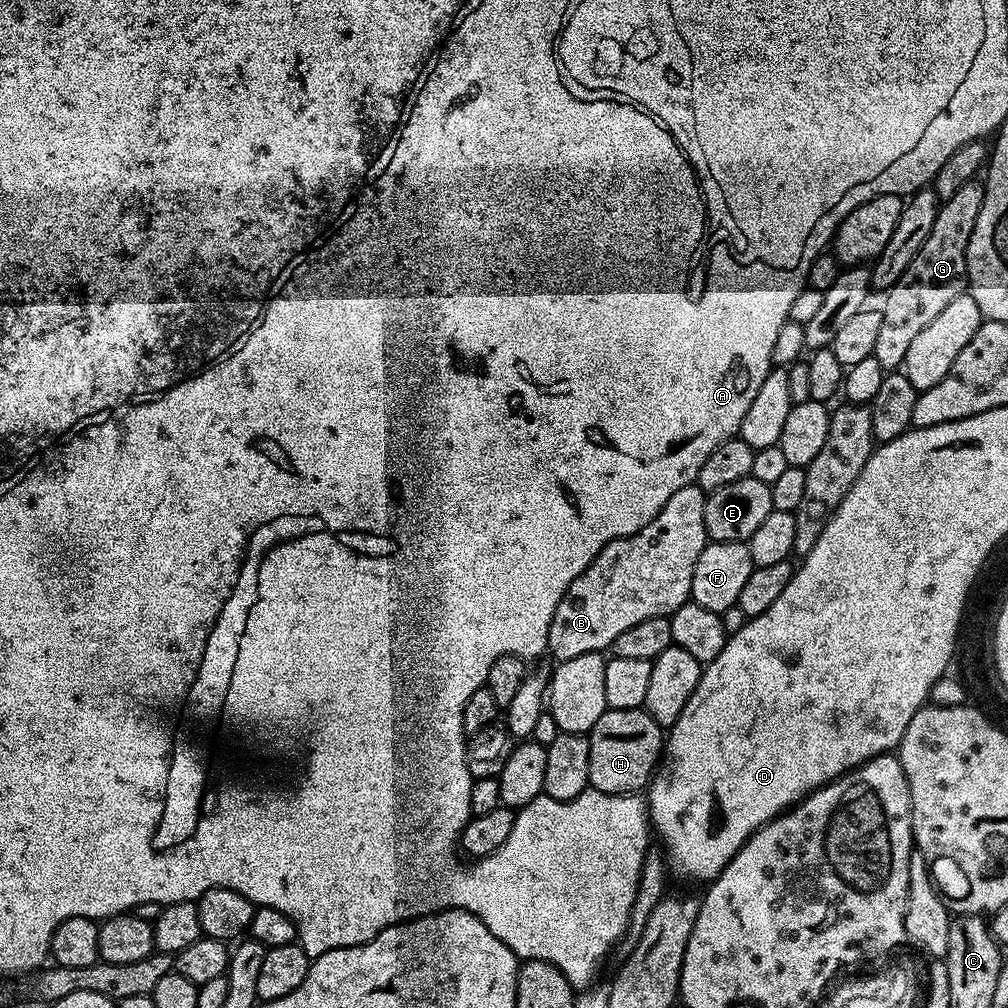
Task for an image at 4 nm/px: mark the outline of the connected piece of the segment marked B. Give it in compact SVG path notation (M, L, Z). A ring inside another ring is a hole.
M693 482L687 484L678 494L662 506L662 510L638 534L623 536L612 540L606 547L570 582L566 594L562 594L562 602L558 602L558 610L554 610L554 618L550 622L547 655L559 662L578 658L578 654L604 652L611 649L614 638L622 634L622 630L630 630L637 622L655 616L671 617L673 612L689 603L694 578L694 562L698 562L698 554L702 554L704 545L709 543L706 522L704 521L704 498L706 493L700 485Z

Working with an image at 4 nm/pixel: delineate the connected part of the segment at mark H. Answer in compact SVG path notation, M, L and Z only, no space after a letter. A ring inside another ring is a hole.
M609 708L587 733L590 742L588 783L600 792L636 794L647 789L662 760L665 729L644 708Z

